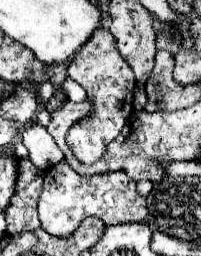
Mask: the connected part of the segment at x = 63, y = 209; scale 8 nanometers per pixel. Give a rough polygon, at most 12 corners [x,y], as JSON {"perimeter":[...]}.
{"perimeter":[[62,161],[44,173],[44,231],[68,237],[90,215],[144,221],[128,175],[82,177]]}

